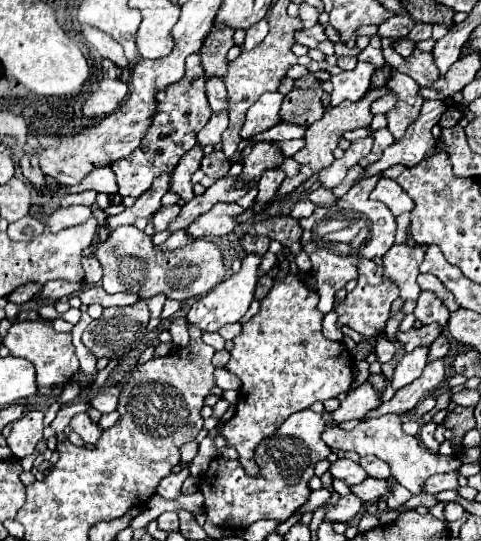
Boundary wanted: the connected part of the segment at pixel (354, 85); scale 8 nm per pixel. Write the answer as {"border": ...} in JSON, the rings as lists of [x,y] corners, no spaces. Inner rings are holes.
{"border":[[[357,62],[355,70],[351,72],[339,72],[337,76],[331,76],[333,92],[331,92],[331,106],[339,106],[345,100],[357,102],[365,96],[365,92],[371,86],[373,66],[369,62]]]}

